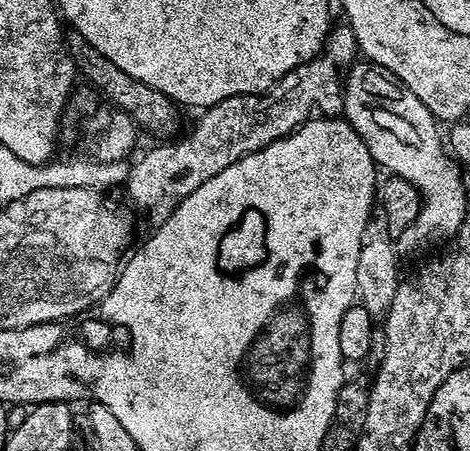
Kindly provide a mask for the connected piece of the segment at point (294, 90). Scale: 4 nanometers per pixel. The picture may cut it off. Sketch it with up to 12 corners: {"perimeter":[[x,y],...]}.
{"perimeter":[[320,55],[265,92],[203,109],[135,161],[129,198],[159,226],[202,182],[344,111],[357,56]]}

